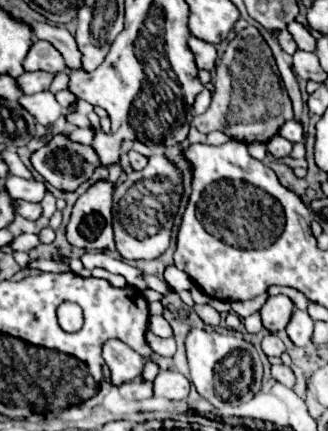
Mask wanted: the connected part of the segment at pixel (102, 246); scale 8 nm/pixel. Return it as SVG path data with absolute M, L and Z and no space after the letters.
M98 180L76 200L66 226L66 238L72 246L84 250L114 250L112 192L114 184L110 180Z

